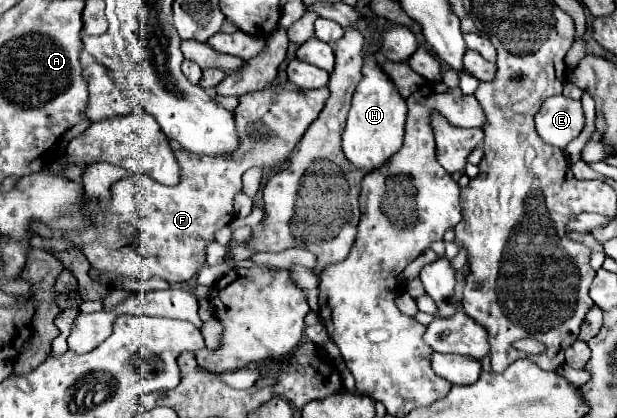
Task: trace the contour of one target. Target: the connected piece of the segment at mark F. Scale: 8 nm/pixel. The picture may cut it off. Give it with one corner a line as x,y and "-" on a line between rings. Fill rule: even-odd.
284,82
284,88
268,86
260,92
240,96
240,104
234,110
240,134
240,148
236,154
214,158
176,152
182,166
182,180
178,186
164,186
145,174
122,178
112,186
112,198
106,206
86,196
92,206
92,226
82,232
66,234
66,238
80,244
88,262
104,274
140,278
140,274
146,272
168,282
188,282
206,262
204,250
214,242
214,232
236,218
232,204
234,196
242,190
242,174
254,166
276,168
284,164
308,126
322,112
328,94
328,88
302,90
292,82
-
138,222
142,222
142,236
-
124,246
133,246
139,256
150,258
132,258
136,266
124,266

